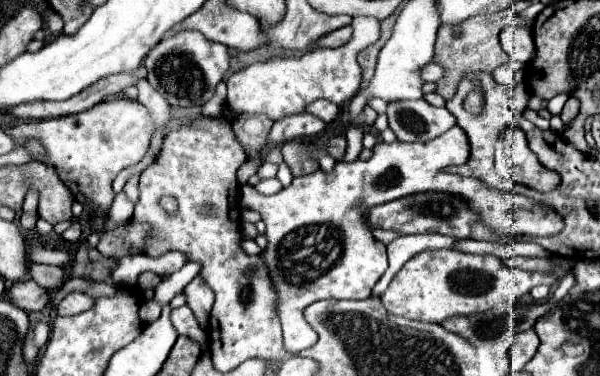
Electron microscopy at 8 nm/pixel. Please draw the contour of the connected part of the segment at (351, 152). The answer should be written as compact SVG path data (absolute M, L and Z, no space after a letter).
M350 126L348 132L346 132L346 140L348 140L348 148L346 148L346 154L340 162L354 162L358 160L358 154L362 152L362 136L364 132L356 126Z

